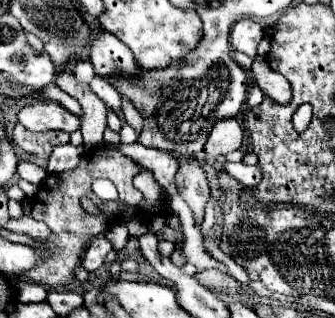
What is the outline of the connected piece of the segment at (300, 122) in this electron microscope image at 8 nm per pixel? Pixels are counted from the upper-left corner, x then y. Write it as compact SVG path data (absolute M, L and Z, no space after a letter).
M305 103L305 105L301 105L295 111L295 115L293 115L293 127L295 127L297 133L303 133L309 127L309 123L311 123L311 105Z

